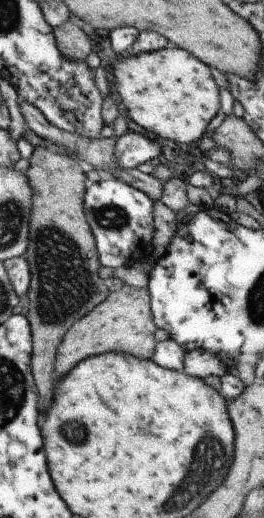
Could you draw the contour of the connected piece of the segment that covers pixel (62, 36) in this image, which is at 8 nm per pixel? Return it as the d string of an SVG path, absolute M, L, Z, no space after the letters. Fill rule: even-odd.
M66 21L57 26L54 29L54 34L61 53L69 61L85 61L94 50L88 34L72 22Z

